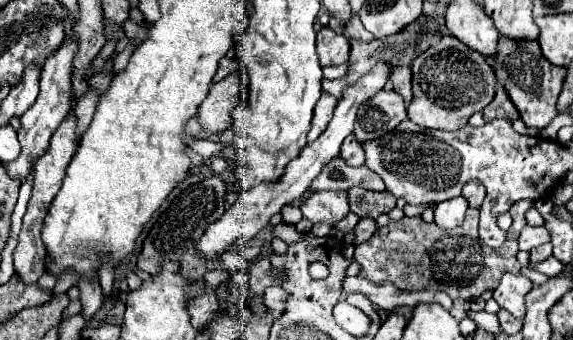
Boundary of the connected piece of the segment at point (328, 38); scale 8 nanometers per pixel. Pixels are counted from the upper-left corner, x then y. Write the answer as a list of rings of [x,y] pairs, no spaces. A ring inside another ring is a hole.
[[[322,27],[316,37],[316,47],[318,47],[318,57],[320,65],[340,65],[348,61],[350,55],[350,43],[344,39],[344,35],[334,33],[328,27]]]

